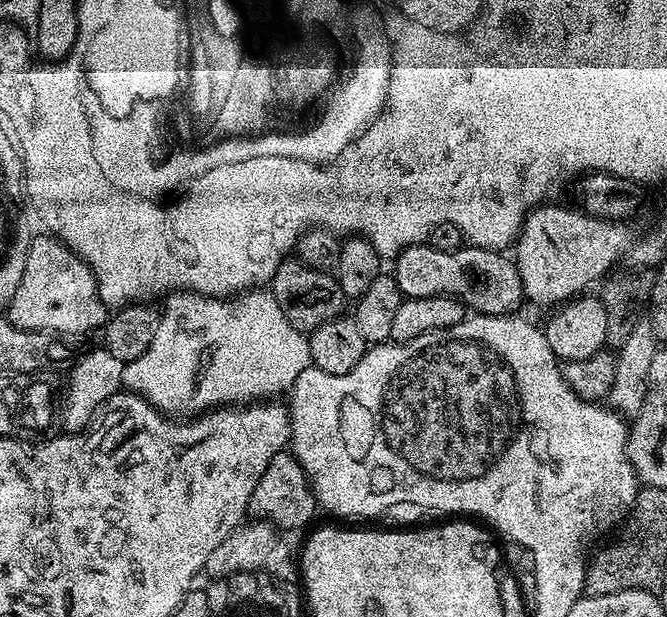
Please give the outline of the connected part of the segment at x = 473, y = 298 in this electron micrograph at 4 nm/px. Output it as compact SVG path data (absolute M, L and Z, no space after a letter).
M411 244L394 258L396 264L390 274L398 282L401 297L430 298L452 296L461 300L465 309L482 316L511 316L519 304L525 303L520 275L515 263L504 257L503 251L494 248L462 246L453 252L434 250L432 245Z

